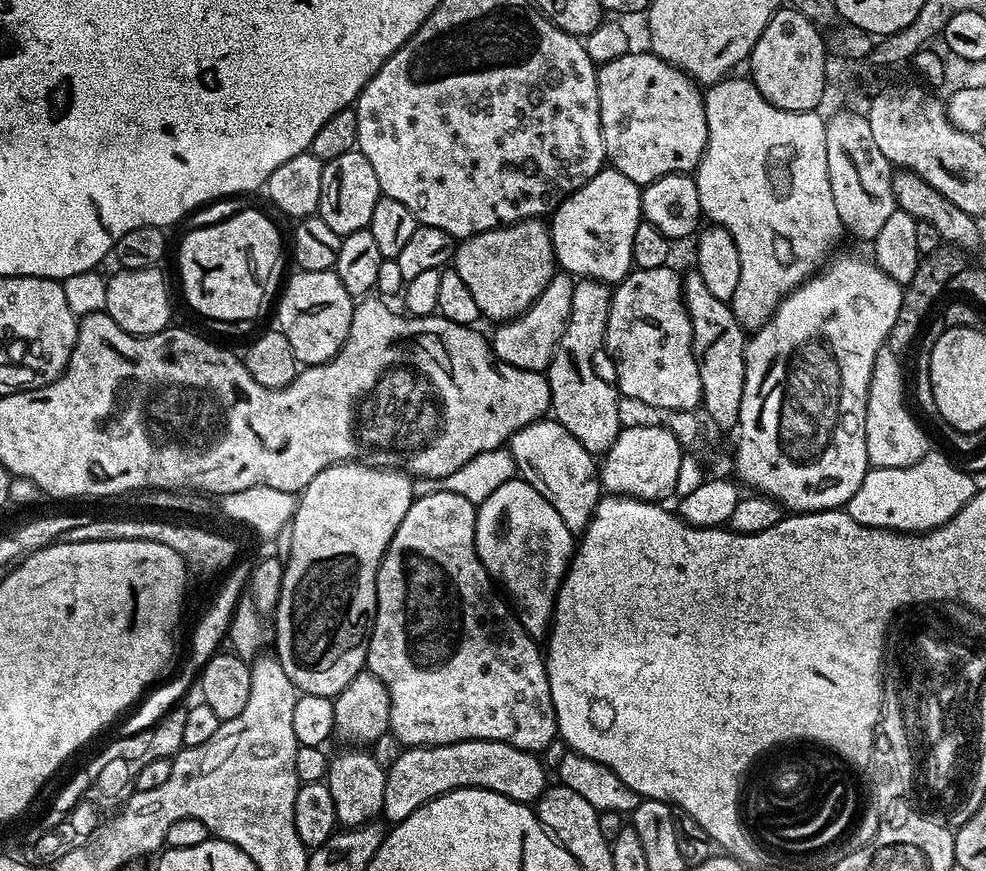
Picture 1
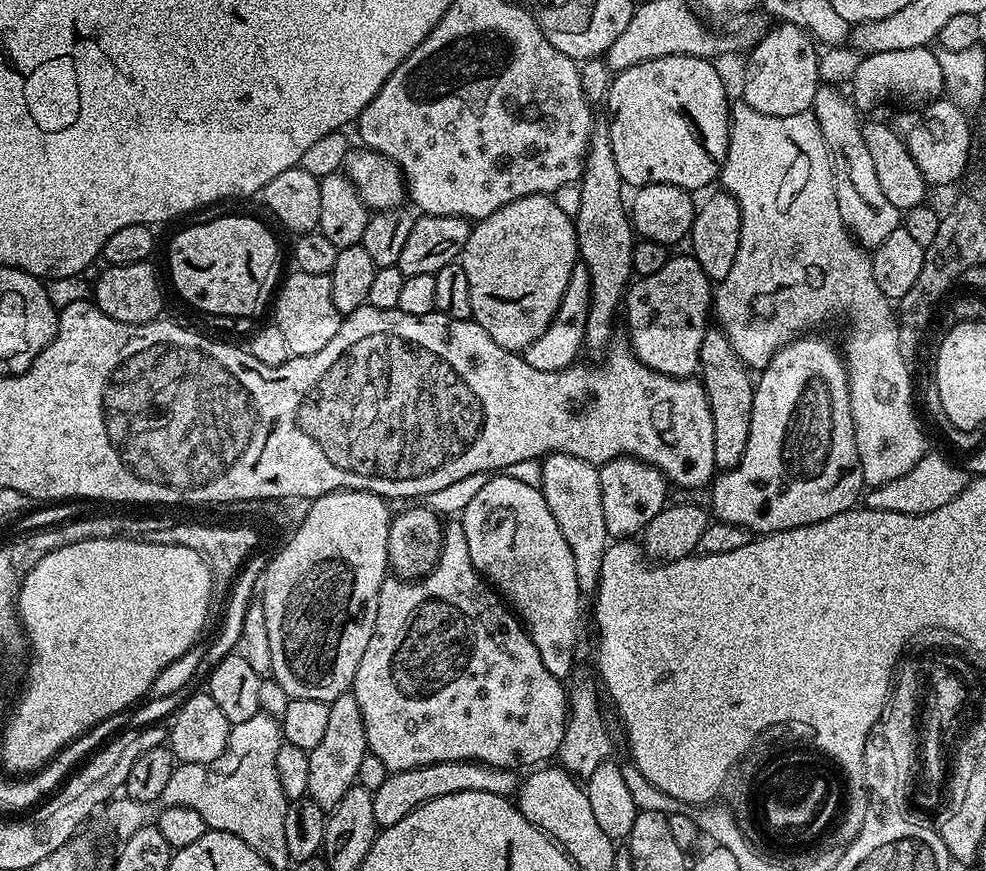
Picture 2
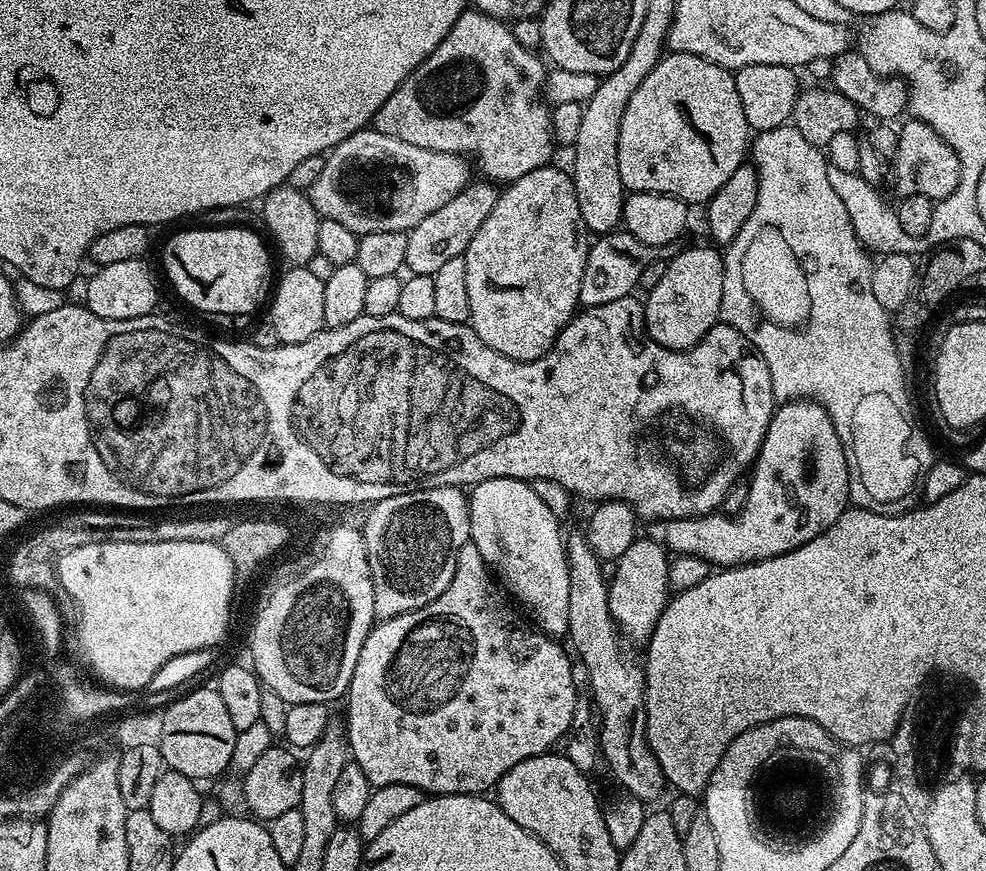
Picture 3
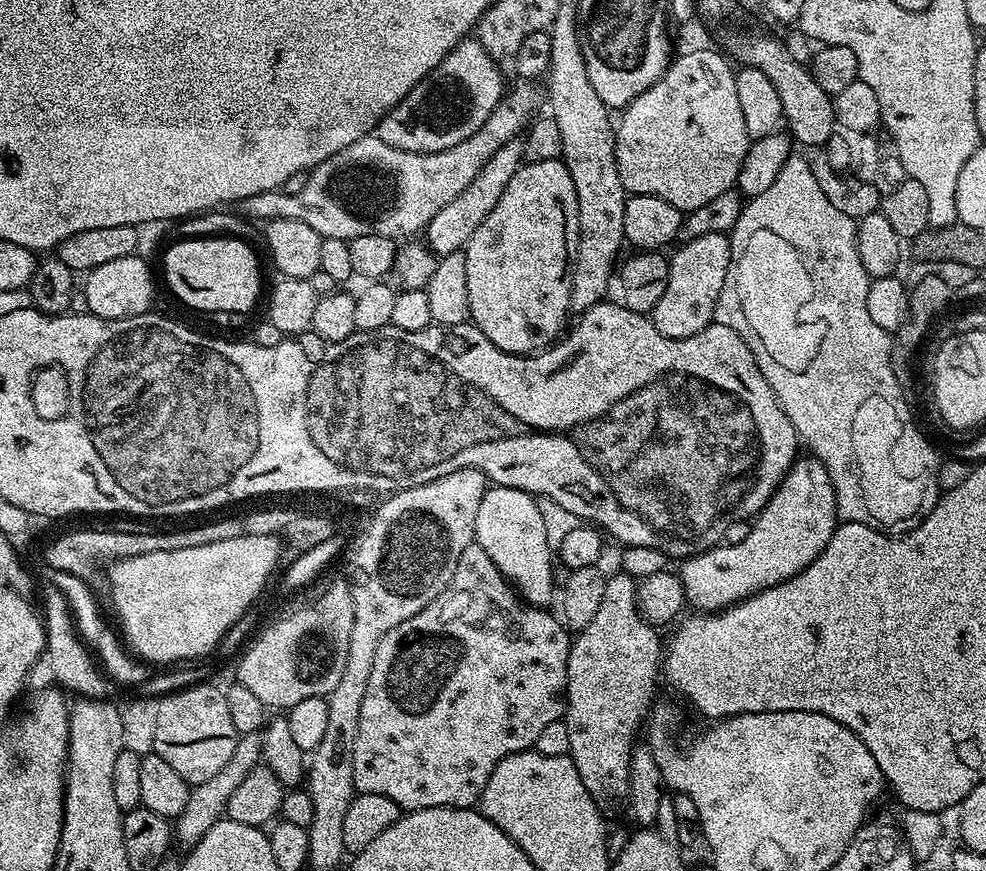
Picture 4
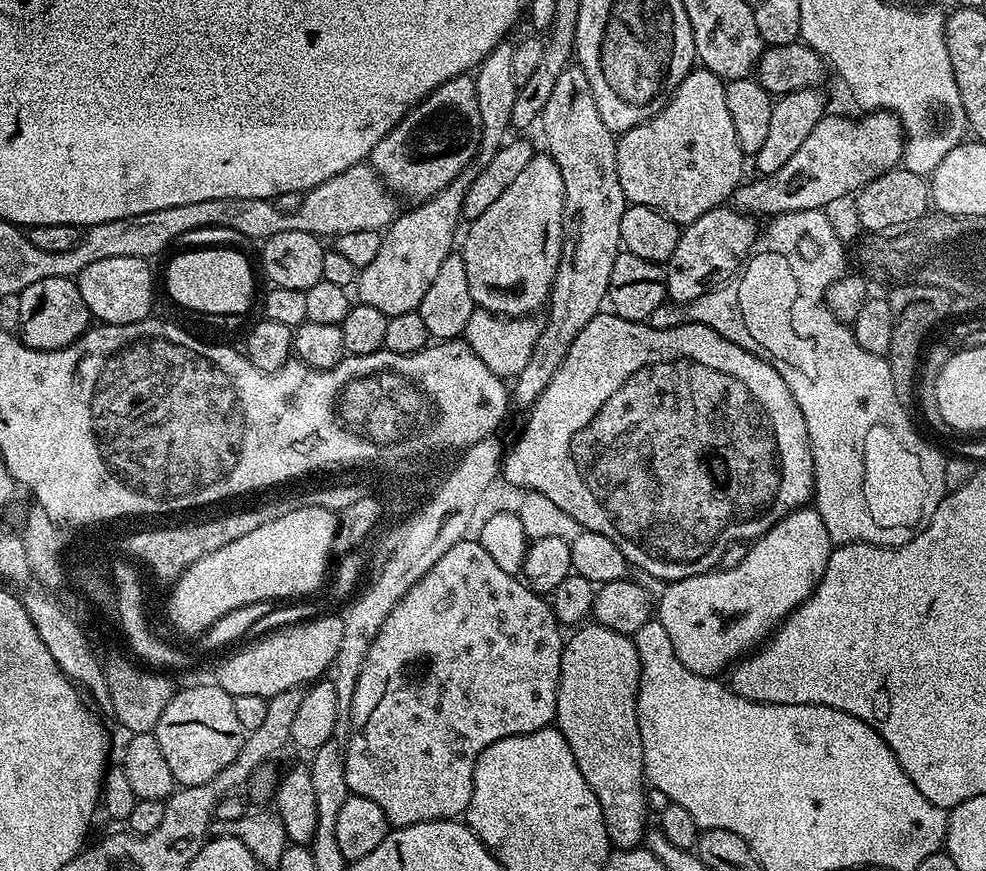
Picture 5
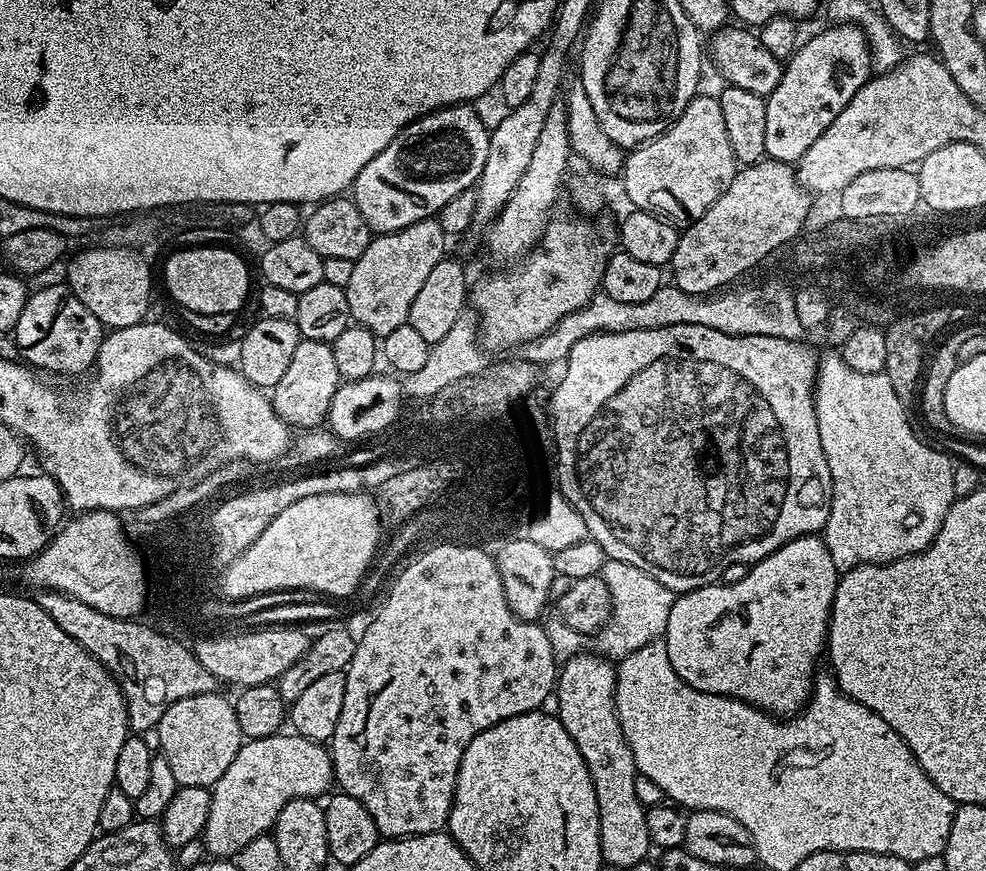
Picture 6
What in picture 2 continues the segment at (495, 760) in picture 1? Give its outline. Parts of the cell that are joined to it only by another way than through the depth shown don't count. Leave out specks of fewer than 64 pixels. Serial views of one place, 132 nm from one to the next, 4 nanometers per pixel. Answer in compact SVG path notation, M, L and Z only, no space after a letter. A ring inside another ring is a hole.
M477 760L466 762L438 762L430 766L422 766L414 770L402 770L385 775L380 785L375 785L372 797L374 798L374 822L377 829L383 830L394 826L394 822L402 822L406 814L410 814L420 804L427 800L442 798L446 794L459 792L485 792L498 794L509 798L515 797L518 792L518 776L510 768L495 768L489 764L479 764Z

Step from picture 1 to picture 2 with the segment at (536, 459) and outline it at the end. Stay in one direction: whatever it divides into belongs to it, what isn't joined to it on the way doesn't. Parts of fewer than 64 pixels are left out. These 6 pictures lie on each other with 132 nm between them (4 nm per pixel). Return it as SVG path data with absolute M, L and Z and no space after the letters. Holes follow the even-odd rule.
M549 452L543 457L540 469L539 489L546 498L546 506L550 506L550 514L554 514L554 522L558 522L558 530L562 530L562 538L566 538L566 546L570 546L570 554L574 554L574 574L578 574L580 591L595 593L602 570L602 554L606 554L610 543L606 517L602 515L600 469L582 458L561 452Z

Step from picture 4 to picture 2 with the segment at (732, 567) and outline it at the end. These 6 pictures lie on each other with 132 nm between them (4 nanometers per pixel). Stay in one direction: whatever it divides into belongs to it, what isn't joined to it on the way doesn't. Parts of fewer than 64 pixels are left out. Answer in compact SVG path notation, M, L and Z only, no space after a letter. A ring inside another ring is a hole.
M805 334L790 341L759 369L753 390L750 432L741 461L732 469L721 471L710 485L710 512L716 520L746 526L753 534L767 534L810 526L857 507L856 499L859 496L861 499L866 485L856 449L848 370L841 349L816 335L820 334Z

